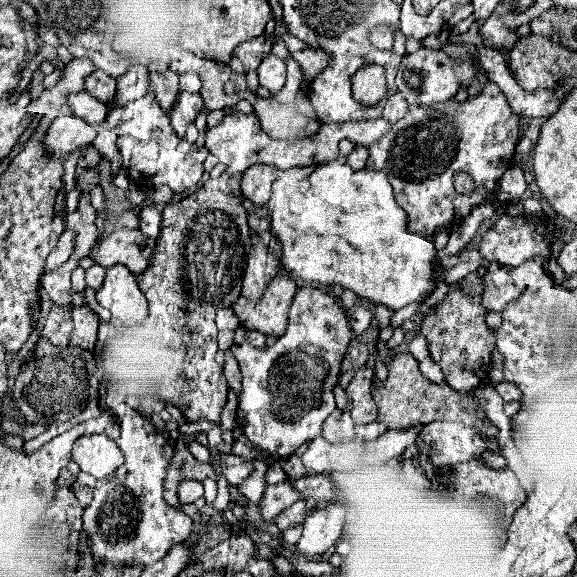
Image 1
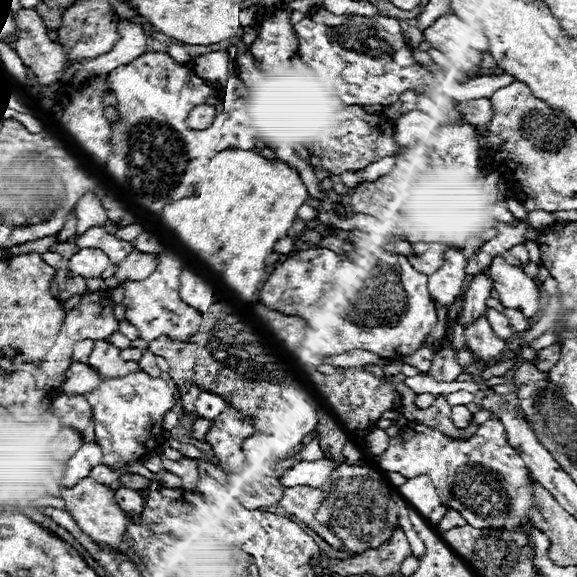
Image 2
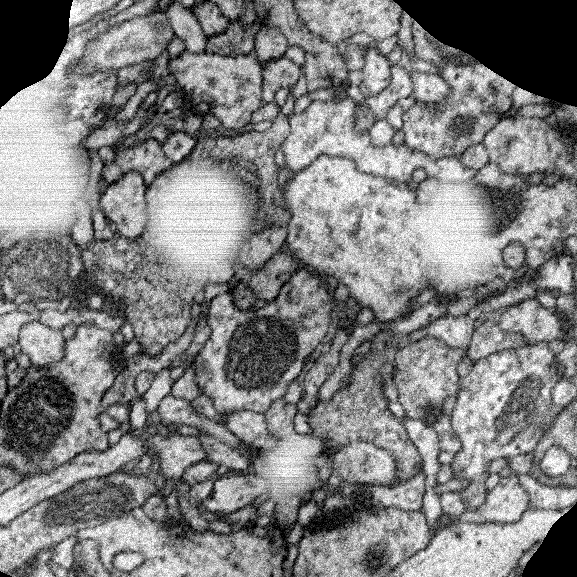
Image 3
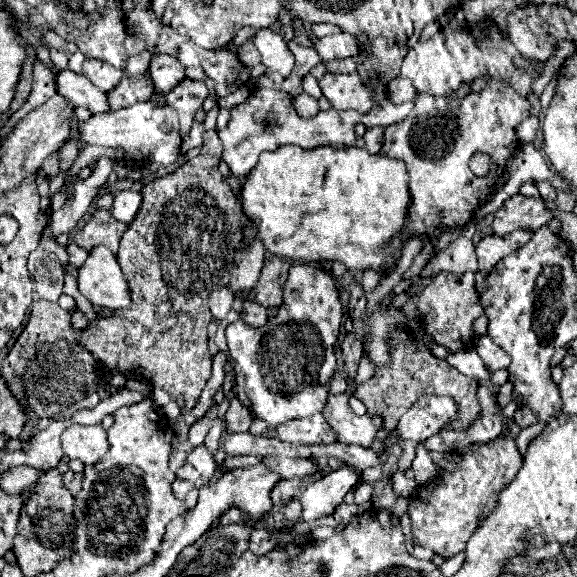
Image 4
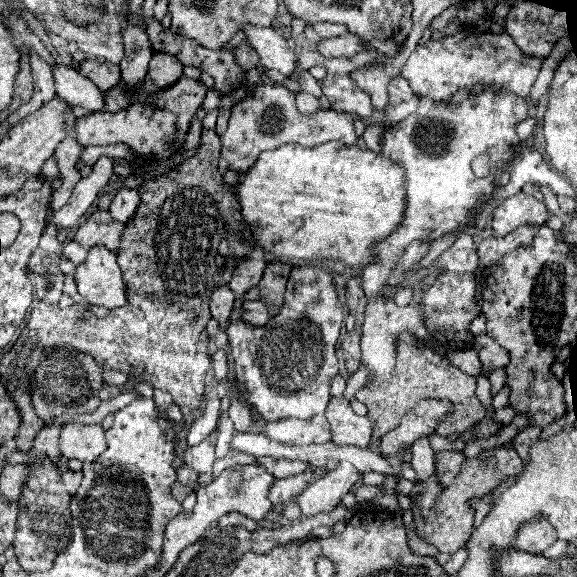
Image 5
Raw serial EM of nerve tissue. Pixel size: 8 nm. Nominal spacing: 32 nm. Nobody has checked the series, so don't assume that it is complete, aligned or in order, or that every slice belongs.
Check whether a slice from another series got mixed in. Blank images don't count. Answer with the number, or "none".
none

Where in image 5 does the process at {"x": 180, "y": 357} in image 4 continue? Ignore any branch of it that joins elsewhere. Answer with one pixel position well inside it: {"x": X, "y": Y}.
{"x": 184, "y": 241}

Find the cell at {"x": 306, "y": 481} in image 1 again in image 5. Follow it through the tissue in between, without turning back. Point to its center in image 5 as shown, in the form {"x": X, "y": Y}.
{"x": 278, "y": 468}

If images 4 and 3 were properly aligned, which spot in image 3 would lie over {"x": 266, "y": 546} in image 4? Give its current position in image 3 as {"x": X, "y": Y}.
{"x": 160, "y": 513}

